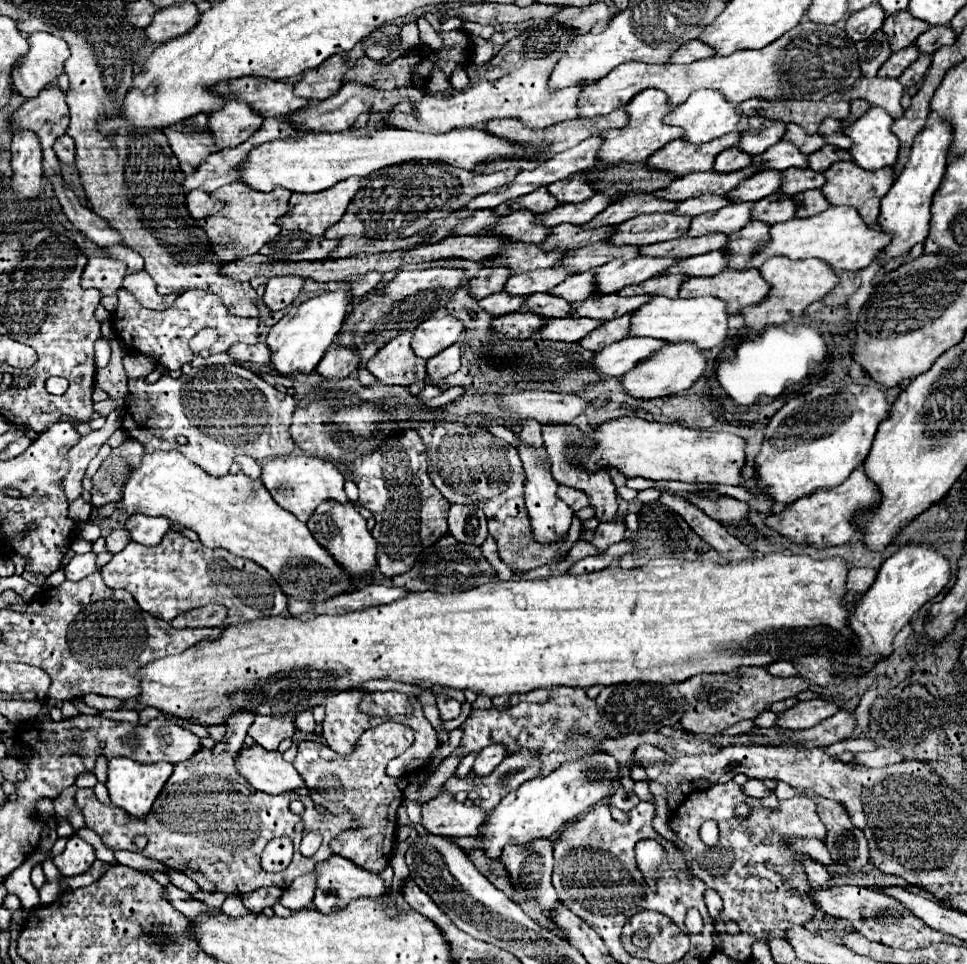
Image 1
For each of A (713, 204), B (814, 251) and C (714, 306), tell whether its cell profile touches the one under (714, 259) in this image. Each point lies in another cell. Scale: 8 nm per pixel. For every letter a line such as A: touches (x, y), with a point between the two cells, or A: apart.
A: apart
B: apart
C: apart

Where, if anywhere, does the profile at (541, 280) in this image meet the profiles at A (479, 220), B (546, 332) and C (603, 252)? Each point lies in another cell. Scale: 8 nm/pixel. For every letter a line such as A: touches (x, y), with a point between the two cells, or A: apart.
A: apart
B: apart
C: touches (564, 268)

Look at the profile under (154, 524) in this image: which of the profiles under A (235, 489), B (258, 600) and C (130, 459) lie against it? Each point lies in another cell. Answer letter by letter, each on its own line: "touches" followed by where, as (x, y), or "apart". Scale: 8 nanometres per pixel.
A: touches (153, 516)
B: touches (150, 545)
C: apart

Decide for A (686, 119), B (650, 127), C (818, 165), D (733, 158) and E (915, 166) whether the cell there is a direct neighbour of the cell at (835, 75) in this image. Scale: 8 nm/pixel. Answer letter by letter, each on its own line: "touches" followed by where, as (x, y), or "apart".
A: touches (710, 89)
B: touches (647, 89)
C: apart
D: apart
E: apart

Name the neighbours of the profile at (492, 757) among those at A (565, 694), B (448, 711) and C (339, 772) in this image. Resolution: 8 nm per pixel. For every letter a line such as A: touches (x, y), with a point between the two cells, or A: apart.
A: touches (496, 743)
B: apart
C: apart

